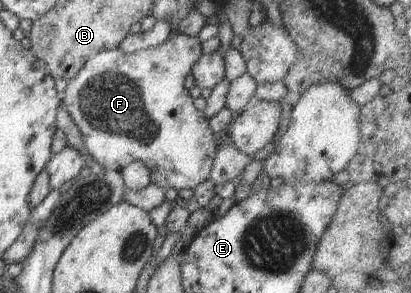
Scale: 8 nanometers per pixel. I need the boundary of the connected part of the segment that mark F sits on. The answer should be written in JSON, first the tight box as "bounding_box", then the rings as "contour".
{"bounding_box":[62,33,218,193],"contour":[[[173,33],[169,40],[165,40],[163,44],[158,46],[153,46],[150,48],[145,48],[144,50],[139,50],[135,53],[123,52],[121,48],[105,50],[101,53],[97,53],[95,57],[87,60],[87,63],[81,71],[72,80],[68,81],[67,89],[64,91],[62,102],[65,104],[63,108],[67,110],[67,114],[71,116],[74,124],[77,124],[79,128],[79,133],[81,134],[83,144],[86,148],[88,154],[95,160],[98,164],[101,164],[105,169],[112,169],[121,171],[125,166],[131,164],[131,162],[138,161],[149,169],[152,176],[152,183],[157,184],[166,193],[170,189],[175,190],[194,190],[203,184],[208,179],[210,179],[210,173],[212,170],[212,165],[215,160],[215,156],[218,150],[218,145],[215,142],[213,133],[210,130],[208,119],[205,117],[202,111],[197,111],[194,108],[193,99],[190,96],[190,92],[185,88],[184,81],[187,78],[187,74],[192,73],[193,64],[201,58],[202,43],[199,38],[187,36],[185,34]]]}

